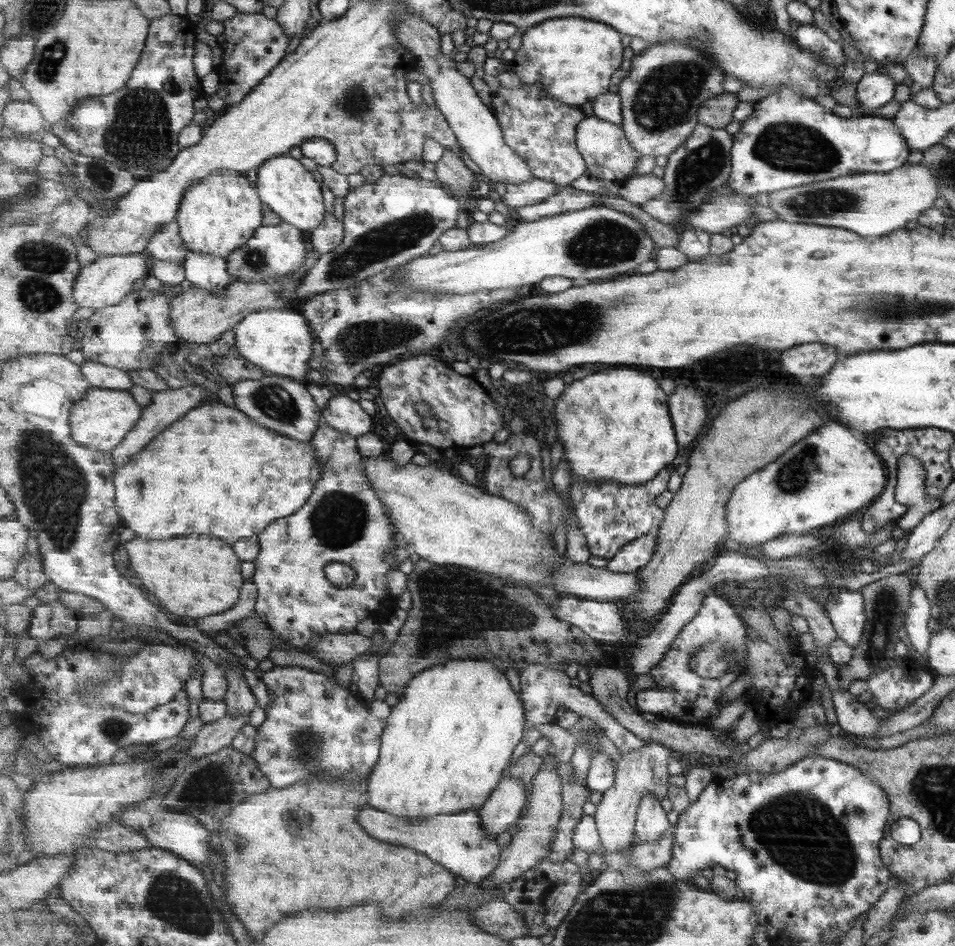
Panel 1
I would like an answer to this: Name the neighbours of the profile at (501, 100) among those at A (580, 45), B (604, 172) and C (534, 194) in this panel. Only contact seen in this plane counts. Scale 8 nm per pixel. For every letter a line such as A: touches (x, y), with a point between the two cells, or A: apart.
A: touches (550, 94)
B: touches (578, 147)
C: touches (548, 181)

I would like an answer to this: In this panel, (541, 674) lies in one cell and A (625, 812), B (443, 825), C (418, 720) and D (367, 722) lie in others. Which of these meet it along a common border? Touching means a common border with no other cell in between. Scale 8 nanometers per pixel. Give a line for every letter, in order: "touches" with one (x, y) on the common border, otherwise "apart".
A: touches (635, 749)
B: apart
C: touches (524, 705)
D: apart

